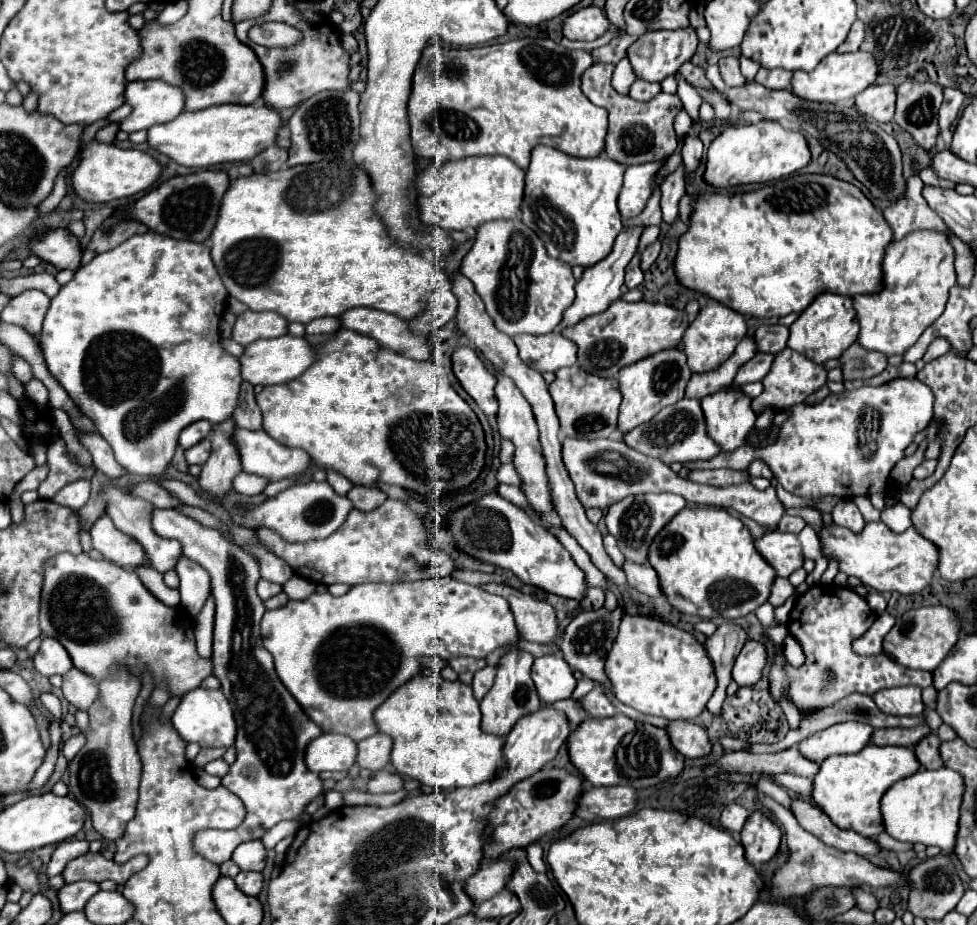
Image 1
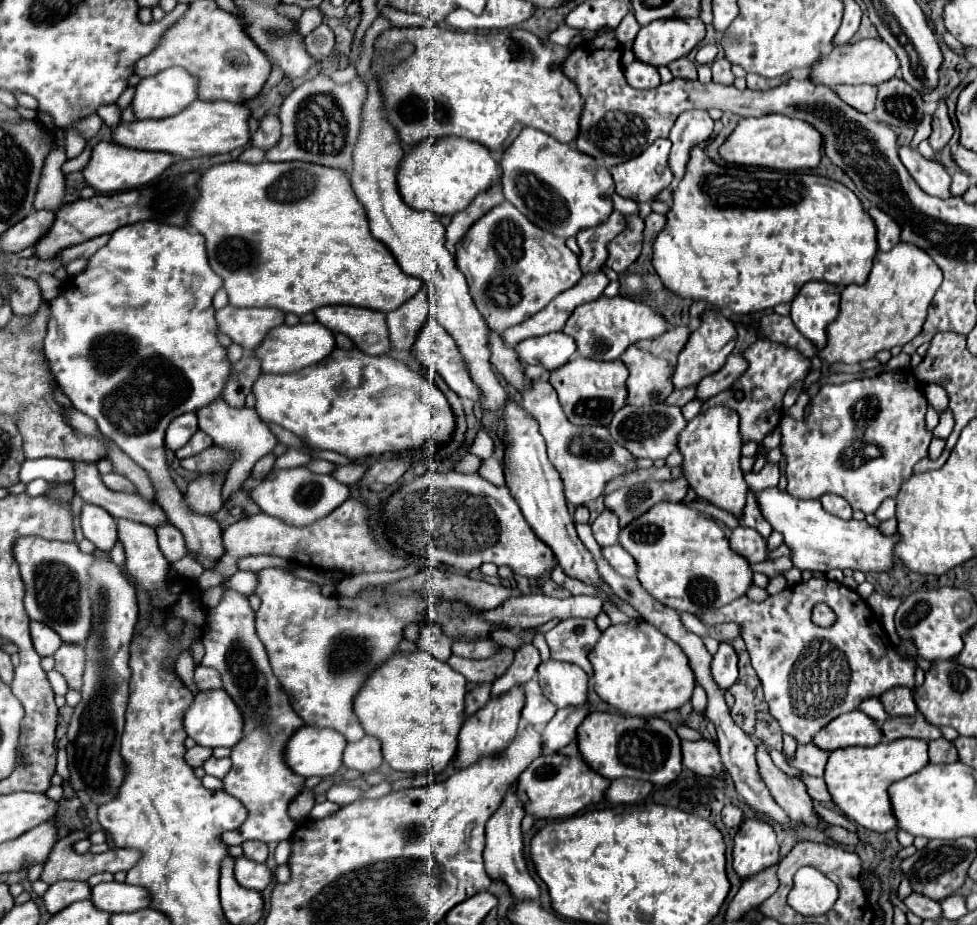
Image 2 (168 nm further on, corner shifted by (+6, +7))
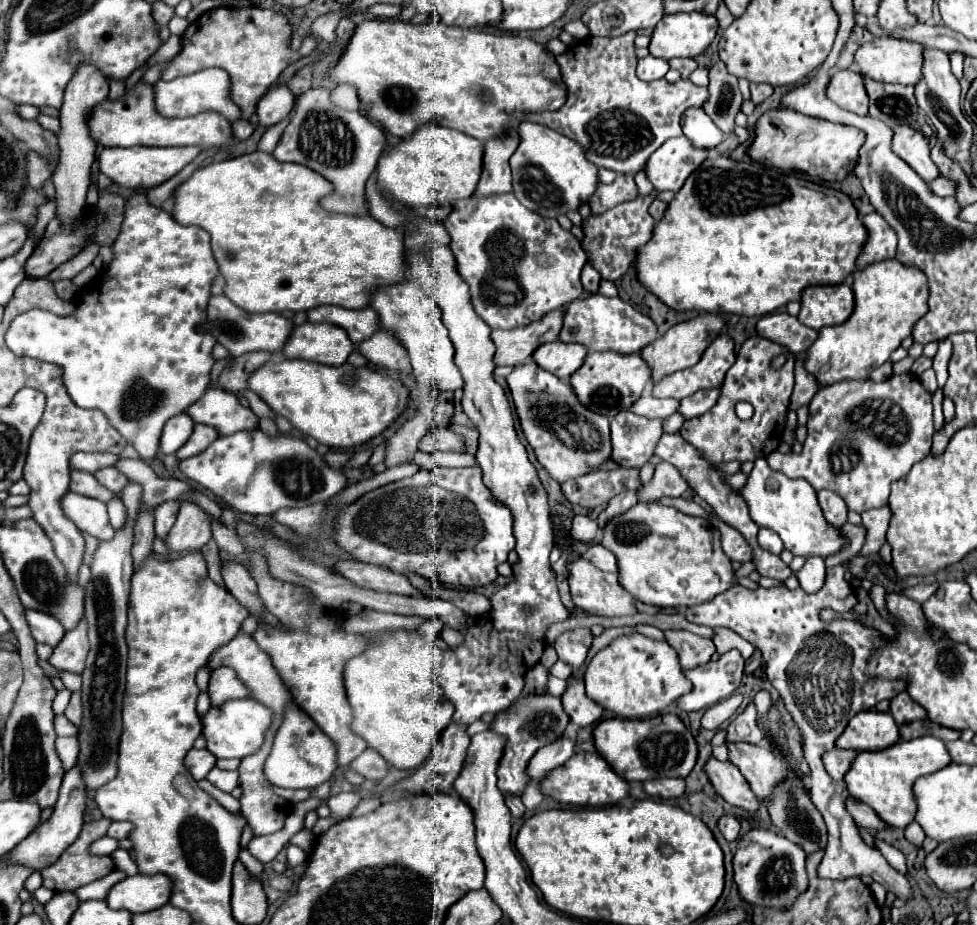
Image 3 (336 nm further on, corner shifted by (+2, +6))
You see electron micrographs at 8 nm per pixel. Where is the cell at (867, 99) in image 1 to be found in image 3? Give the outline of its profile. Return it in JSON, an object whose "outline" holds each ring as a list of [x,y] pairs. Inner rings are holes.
{"outline":[[[838,70],[834,76],[830,76],[830,82],[826,86],[826,96],[836,106],[866,116],[868,114],[868,94],[864,90],[860,74],[854,70]]]}

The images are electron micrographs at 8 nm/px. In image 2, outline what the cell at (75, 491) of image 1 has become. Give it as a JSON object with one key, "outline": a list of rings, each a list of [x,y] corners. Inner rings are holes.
{"outline":[[[36,479],[36,481],[26,485],[26,491],[28,491],[28,495],[44,495],[52,487],[54,487],[54,483],[48,483],[44,479]]]}

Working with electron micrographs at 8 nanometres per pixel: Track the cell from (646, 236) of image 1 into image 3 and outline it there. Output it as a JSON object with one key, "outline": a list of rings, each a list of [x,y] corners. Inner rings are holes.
{"outline":[[[642,170],[642,172],[638,172],[638,174],[634,176],[634,180],[636,180],[636,186],[638,186],[638,190],[640,190],[640,196],[650,194],[650,192],[654,190],[654,186],[650,184],[650,180],[648,180],[648,176],[646,176],[646,172],[644,172],[644,170]]]}

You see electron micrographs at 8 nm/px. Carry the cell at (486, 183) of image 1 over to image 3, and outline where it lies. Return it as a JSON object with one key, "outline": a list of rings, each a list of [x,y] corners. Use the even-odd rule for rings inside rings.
{"outline":[[[436,124],[420,126],[410,138],[400,140],[378,160],[376,184],[382,196],[394,198],[410,208],[426,208],[434,204],[452,204],[472,196],[482,174],[482,142]]]}

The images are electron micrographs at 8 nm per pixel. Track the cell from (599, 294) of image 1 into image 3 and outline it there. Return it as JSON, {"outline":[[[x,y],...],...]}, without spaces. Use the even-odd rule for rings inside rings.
{"outline":[[[564,308],[548,314],[540,322],[532,322],[532,326],[518,326],[516,330],[492,330],[490,338],[496,346],[494,364],[496,366],[520,366],[524,364],[532,352],[546,342],[554,342],[560,332]]]}

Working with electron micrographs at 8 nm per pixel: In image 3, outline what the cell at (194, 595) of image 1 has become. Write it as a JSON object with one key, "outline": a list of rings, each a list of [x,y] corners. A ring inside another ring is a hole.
{"outline":[[[162,502],[160,506],[154,508],[154,528],[160,540],[164,540],[164,534],[168,534],[168,530],[174,526],[178,510],[180,502]]]}

